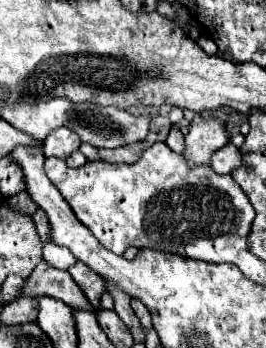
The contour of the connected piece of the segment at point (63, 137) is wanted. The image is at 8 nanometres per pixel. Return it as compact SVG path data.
M66 127L54 129L42 143L44 155L46 157L58 157L58 159L66 159L68 155L72 155L74 151L78 151L80 147L80 137L76 133L72 133Z

